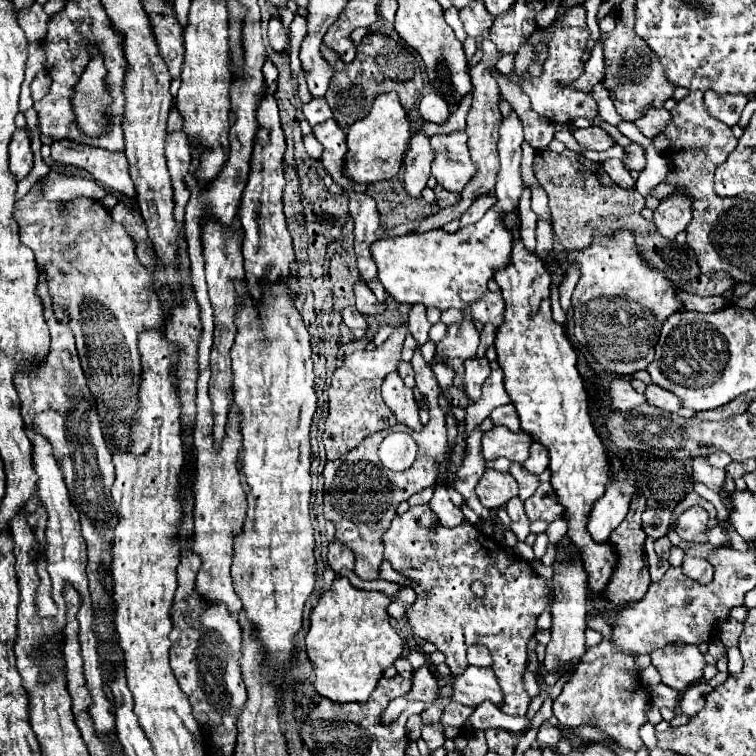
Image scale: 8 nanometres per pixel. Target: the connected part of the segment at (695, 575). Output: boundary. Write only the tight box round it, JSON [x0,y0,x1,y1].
[682,556,714,584]

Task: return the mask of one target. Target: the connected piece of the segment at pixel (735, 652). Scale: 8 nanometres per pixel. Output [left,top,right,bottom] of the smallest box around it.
[728,647,744,674]

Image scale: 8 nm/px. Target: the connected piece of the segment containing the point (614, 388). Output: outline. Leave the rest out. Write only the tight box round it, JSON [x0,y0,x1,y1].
[606,378,646,412]

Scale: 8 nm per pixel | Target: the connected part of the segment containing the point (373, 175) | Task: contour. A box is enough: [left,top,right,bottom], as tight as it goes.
[346,92,412,184]

